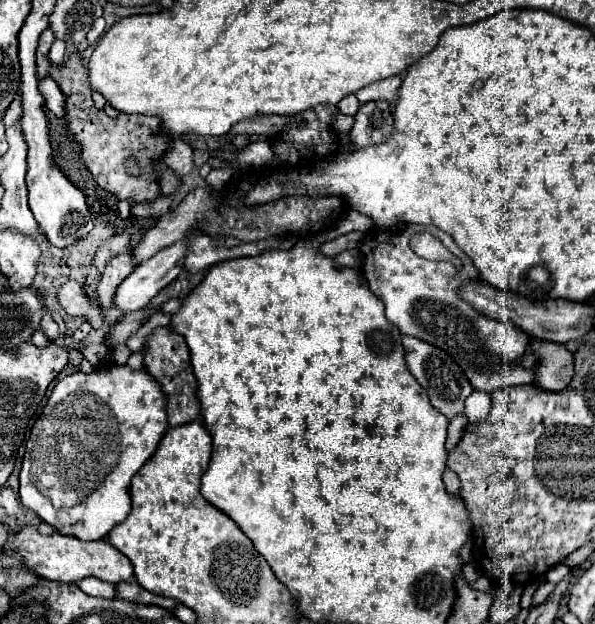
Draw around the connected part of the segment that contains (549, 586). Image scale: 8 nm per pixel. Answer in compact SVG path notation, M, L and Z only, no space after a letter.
M544 582L544 584L538 588L538 592L533 595L533 605L537 606L538 604L542 604L544 600L548 600L548 596L550 596L554 590L556 590L556 584L554 584L554 582Z

